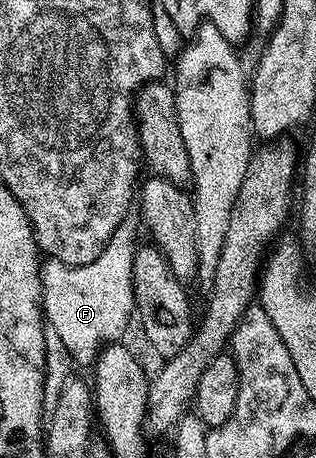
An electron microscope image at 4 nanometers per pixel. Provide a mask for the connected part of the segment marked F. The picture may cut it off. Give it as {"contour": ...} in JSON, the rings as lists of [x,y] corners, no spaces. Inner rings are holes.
{"contour":[[[133,206],[114,230],[114,236],[107,241],[106,248],[90,264],[72,266],[49,257],[41,263],[41,309],[45,321],[57,330],[73,363],[79,367],[91,367],[107,343],[125,337],[123,334],[135,311],[133,260],[141,228],[139,209]]]}

